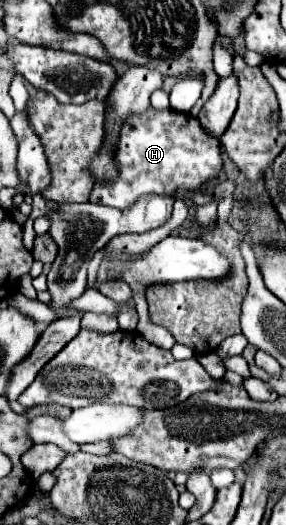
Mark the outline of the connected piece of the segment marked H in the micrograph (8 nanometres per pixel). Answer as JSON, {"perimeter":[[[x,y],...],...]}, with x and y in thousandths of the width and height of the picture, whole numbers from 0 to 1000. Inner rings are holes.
{"perimeter":[[[535,204],[500,211],[493,219],[458,219],[430,234],[402,299],[409,299],[409,322],[416,322],[409,341],[395,341],[395,349],[339,345],[325,364],[318,364],[318,375],[311,375],[318,387],[367,387],[367,390],[388,390],[388,394],[409,394],[409,398],[437,398],[458,387],[472,387],[479,375],[493,375],[507,368],[584,371],[612,360],[689,364],[717,349],[745,345],[773,330],[773,318],[780,318],[766,269],[710,250],[689,223],[675,223],[661,215],[619,215],[605,208],[563,208],[556,211],[556,208],[535,208]]]}

